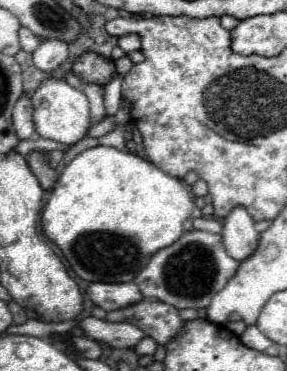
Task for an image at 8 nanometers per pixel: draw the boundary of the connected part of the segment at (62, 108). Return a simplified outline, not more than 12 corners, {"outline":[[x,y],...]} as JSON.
{"outline":[[46,78],[32,94],[42,138],[76,144],[92,124],[86,94]]}

